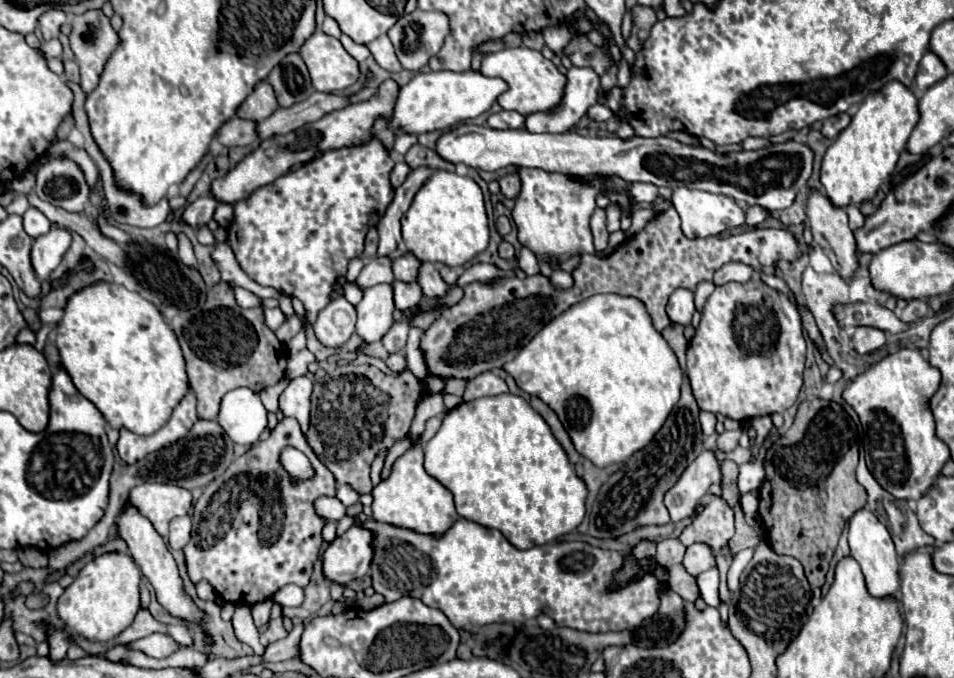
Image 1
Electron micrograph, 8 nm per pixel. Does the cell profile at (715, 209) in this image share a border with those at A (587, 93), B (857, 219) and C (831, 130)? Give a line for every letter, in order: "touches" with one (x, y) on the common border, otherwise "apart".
A: apart
B: apart
C: apart

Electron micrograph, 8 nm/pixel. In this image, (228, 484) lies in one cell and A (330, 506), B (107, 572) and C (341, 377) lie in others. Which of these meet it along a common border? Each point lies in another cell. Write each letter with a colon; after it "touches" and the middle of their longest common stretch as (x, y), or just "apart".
A: touches (315, 506)
B: apart
C: touches (320, 460)

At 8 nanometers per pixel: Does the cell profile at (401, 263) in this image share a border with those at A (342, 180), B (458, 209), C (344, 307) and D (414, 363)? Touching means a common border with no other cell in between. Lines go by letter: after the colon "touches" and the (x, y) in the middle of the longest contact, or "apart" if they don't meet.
A: apart
B: touches (415, 255)
C: apart
D: apart

